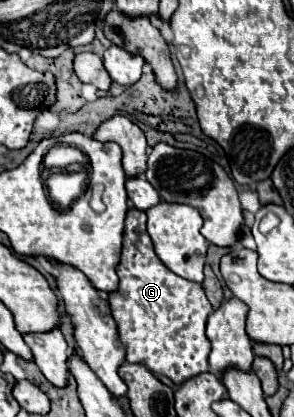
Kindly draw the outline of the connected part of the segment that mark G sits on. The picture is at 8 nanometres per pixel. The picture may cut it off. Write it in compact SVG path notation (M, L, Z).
M130 209L126 217L122 261L118 265L120 291L110 295L110 309L120 341L126 347L128 363L140 363L154 373L168 377L174 385L208 371L210 341L204 327L212 313L200 283L190 283L170 273L154 253L146 231L146 213Z

